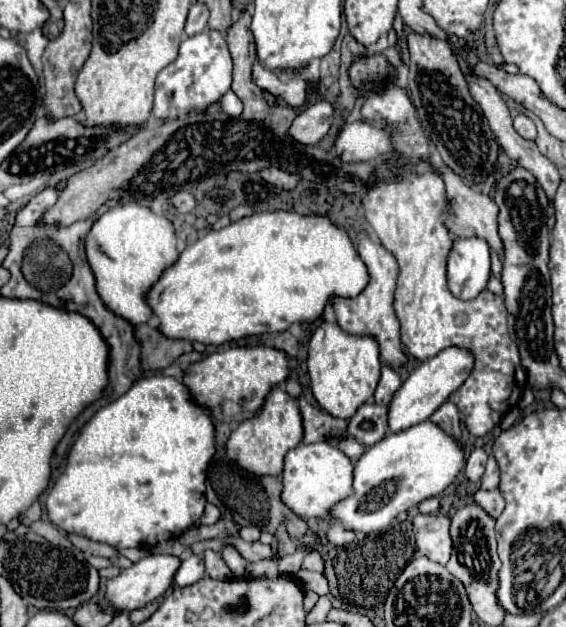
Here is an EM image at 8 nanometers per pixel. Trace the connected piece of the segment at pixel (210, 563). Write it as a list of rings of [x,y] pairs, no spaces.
[[[205,551],[205,567],[207,567],[207,575],[211,577],[211,579],[217,579],[217,581],[223,581],[223,579],[231,579],[233,575],[231,575],[231,571],[229,571],[229,567],[225,565],[225,561],[221,559],[221,555],[219,553],[215,553],[215,551]]]

